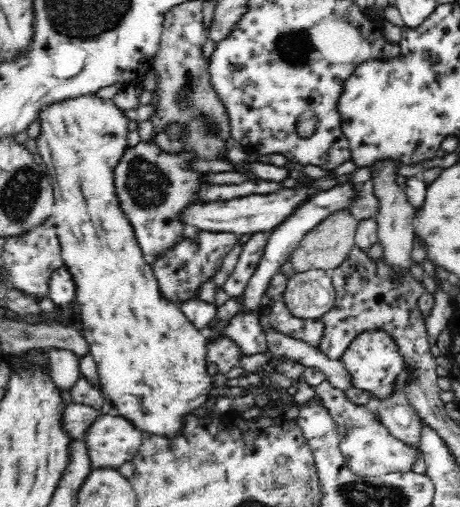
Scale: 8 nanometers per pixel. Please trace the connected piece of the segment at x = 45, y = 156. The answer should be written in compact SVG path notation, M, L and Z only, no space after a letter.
M95 95L82 96L79 99L69 99L66 102L55 104L43 111L40 116L42 129L40 135L36 138L37 156L40 161L46 165L48 172L53 180L55 190L55 204L52 208L52 214L57 219L57 230L59 239L61 239L63 261L67 271L73 276L76 284L76 302L81 315L81 326L83 336L87 340L90 354L93 356L97 365L97 374L99 375L99 385L111 401L112 412L122 416L133 423L133 426L140 430L143 434L157 435L163 439L177 439L179 435L184 435L186 420L191 418L193 412L197 408L201 408L211 397L215 386L213 386L212 376L207 373L207 353L209 352L209 341L205 333L199 331L196 326L183 314L177 303L173 303L161 295L159 285L152 273L151 264L145 260L141 252L141 247L136 243L136 237L132 231L131 224L127 219L127 215L120 208L118 197L116 196L114 185L115 166L119 162L119 158L123 156L123 152L129 146L127 143L127 135L129 120L123 115L123 111L114 103L113 100L105 101Z

